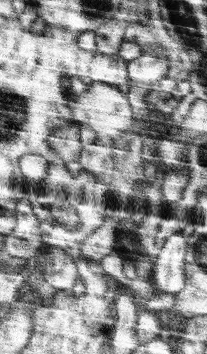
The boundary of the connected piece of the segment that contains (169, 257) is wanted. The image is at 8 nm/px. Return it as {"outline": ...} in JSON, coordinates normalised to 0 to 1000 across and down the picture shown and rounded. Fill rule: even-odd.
{"outline":[[[865,655],[821,667],[758,720],[749,797],[778,825],[865,831],[903,802],[899,729],[918,703],[913,672]]]}

